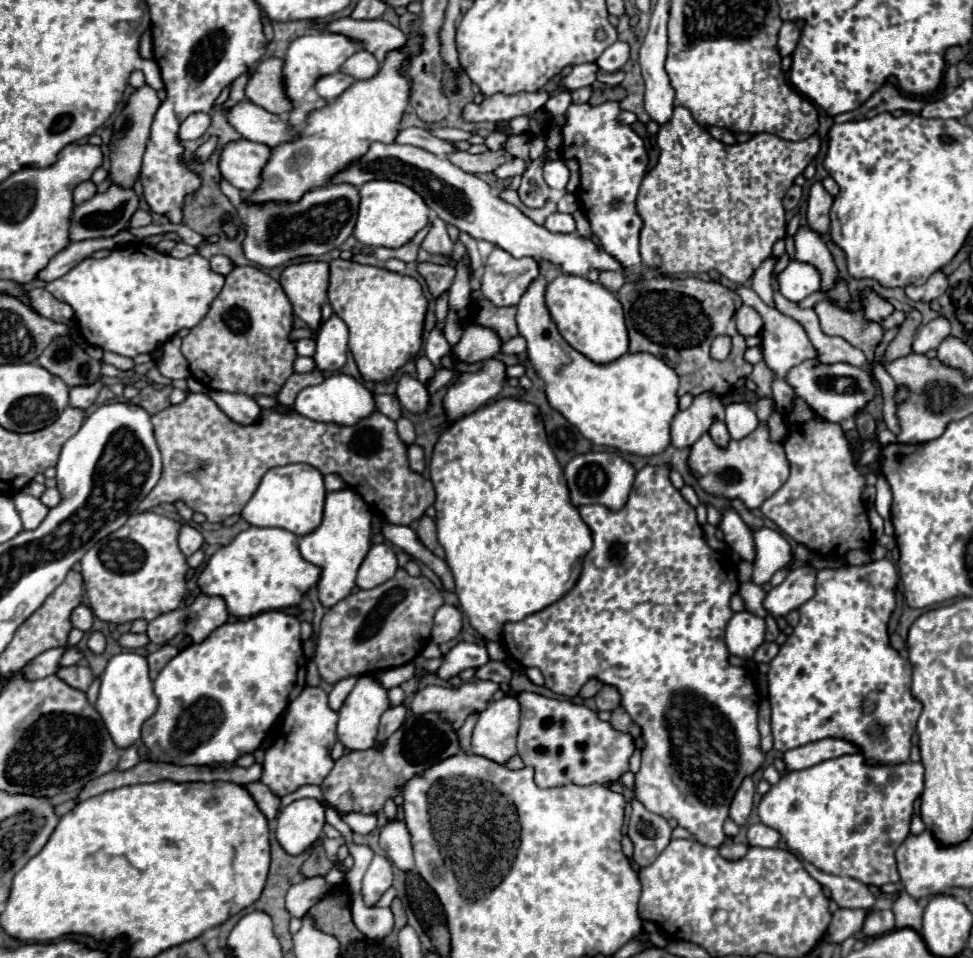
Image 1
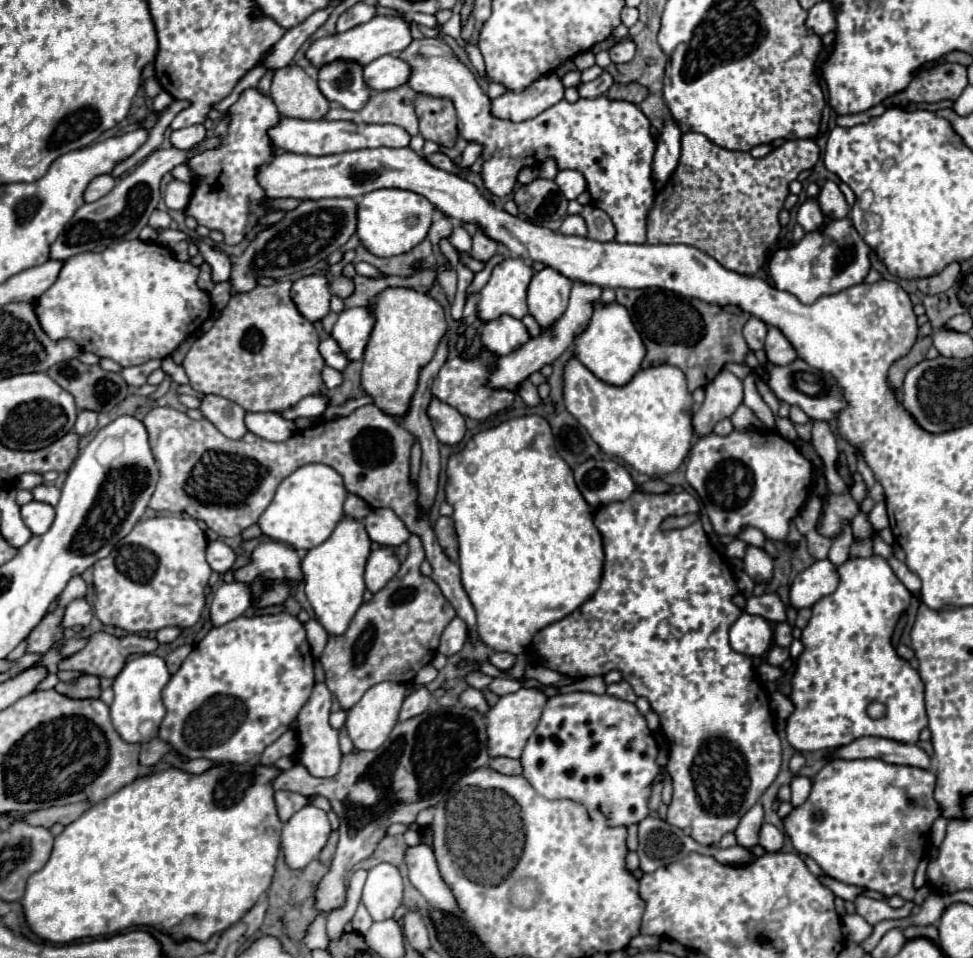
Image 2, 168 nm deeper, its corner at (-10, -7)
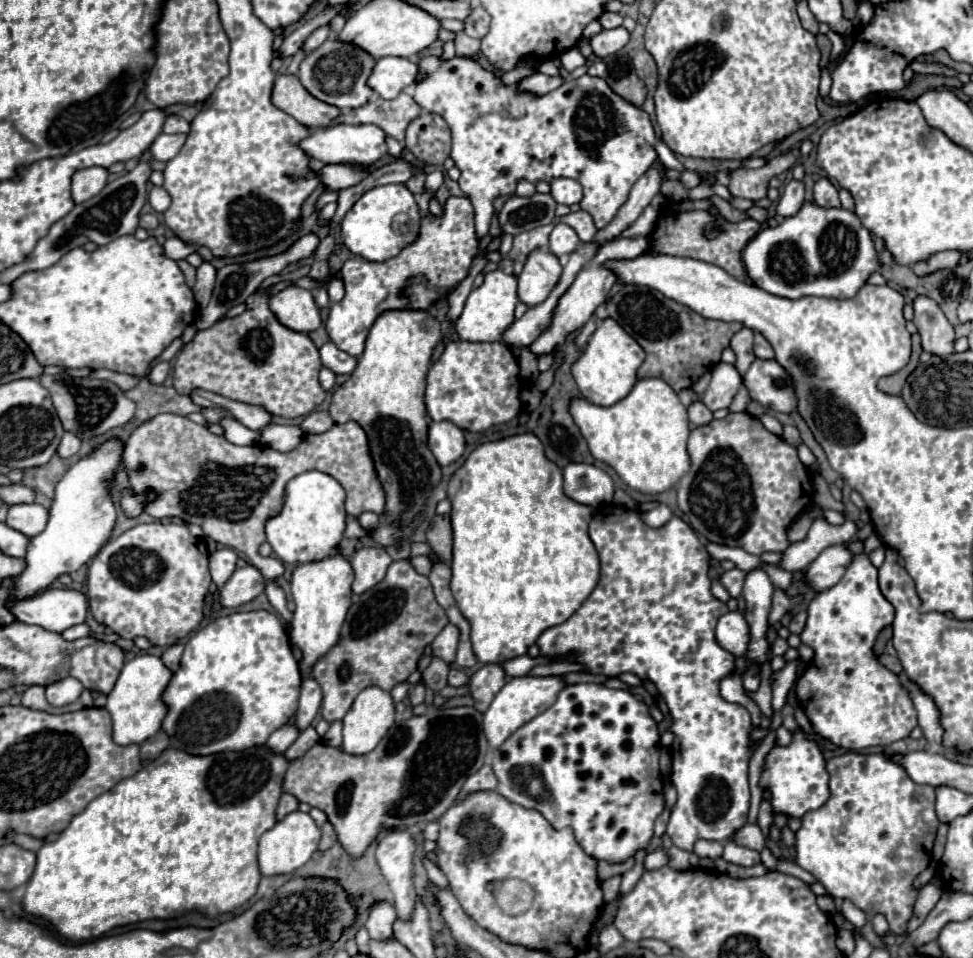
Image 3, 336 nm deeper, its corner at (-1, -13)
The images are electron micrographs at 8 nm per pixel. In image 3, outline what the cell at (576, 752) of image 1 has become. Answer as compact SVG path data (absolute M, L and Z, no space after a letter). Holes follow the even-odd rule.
M601 683L567 685L557 701L521 725L511 737L493 751L493 771L497 777L497 793L525 809L539 811L553 829L571 827L577 843L587 855L607 863L625 863L641 849L649 849L655 819L665 809L663 783L659 773L659 729L649 707L635 699L629 691L609 689ZM515 767L533 767L541 773L551 797L545 801L531 799L513 779Z

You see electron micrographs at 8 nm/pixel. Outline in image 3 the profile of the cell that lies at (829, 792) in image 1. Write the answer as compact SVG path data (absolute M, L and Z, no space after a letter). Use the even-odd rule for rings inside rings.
M847 751L843 755L831 757L827 761L827 771L831 775L831 797L821 809L809 811L801 819L803 825L795 833L797 865L809 871L835 899L849 899L867 915L885 915L891 931L895 935L905 935L919 895L919 889L913 887L913 881L929 867L933 841L939 827L935 813L935 789L931 785L919 785L911 781L905 767L901 765L899 753L861 755Z

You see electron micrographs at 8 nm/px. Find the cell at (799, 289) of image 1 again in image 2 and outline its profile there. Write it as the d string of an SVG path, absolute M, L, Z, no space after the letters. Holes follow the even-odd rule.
M850 219L830 221L824 225L820 233L808 233L804 239L790 247L790 249L778 249L770 259L770 277L780 291L788 291L798 297L798 301L810 305L818 301L822 295L834 295L840 293L852 285L862 283L870 269L868 261L868 245L864 239L854 231Z

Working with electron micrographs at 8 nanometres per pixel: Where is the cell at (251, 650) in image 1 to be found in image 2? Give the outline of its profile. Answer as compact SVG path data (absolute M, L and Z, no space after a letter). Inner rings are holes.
M290 613L238 617L222 627L214 627L192 649L176 675L170 677L162 691L166 717L162 719L158 737L176 753L188 759L212 759L220 763L248 763L272 745L298 711L310 699L314 689L314 657L306 639L304 625Z

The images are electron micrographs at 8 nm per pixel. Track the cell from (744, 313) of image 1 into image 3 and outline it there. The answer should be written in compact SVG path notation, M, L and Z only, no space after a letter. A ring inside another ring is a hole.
M743 327L741 331L737 331L731 337L731 349L737 355L735 367L743 375L745 369L749 369L749 365L755 361L755 355L753 355L753 331L747 329L747 327Z

